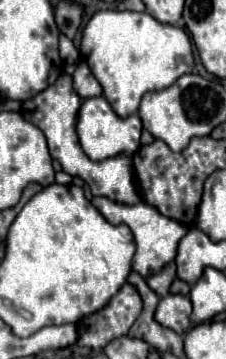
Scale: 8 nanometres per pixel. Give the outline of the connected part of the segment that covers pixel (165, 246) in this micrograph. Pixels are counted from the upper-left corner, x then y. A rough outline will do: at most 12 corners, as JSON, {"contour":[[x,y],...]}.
{"contour":[[91,202],[135,236],[133,270],[143,278],[177,254],[187,226],[147,202]]}

